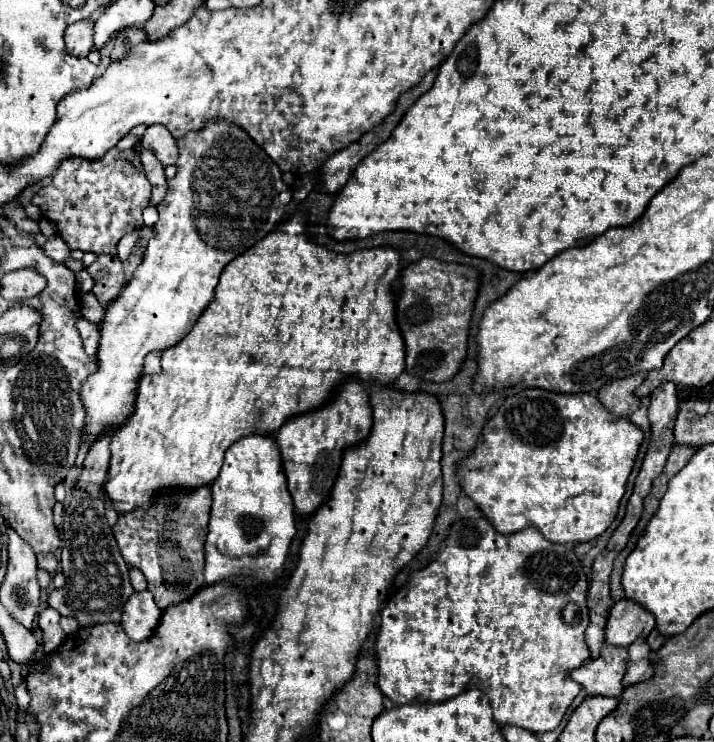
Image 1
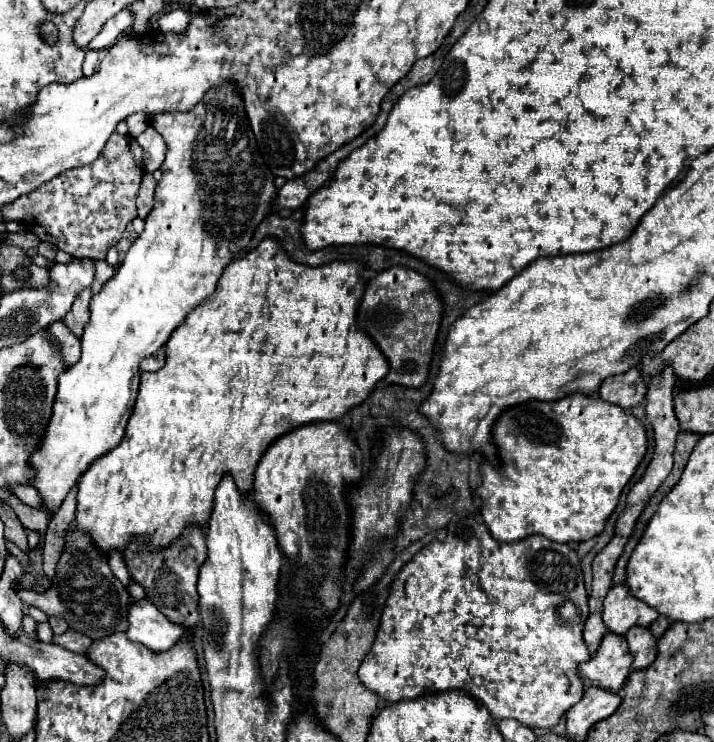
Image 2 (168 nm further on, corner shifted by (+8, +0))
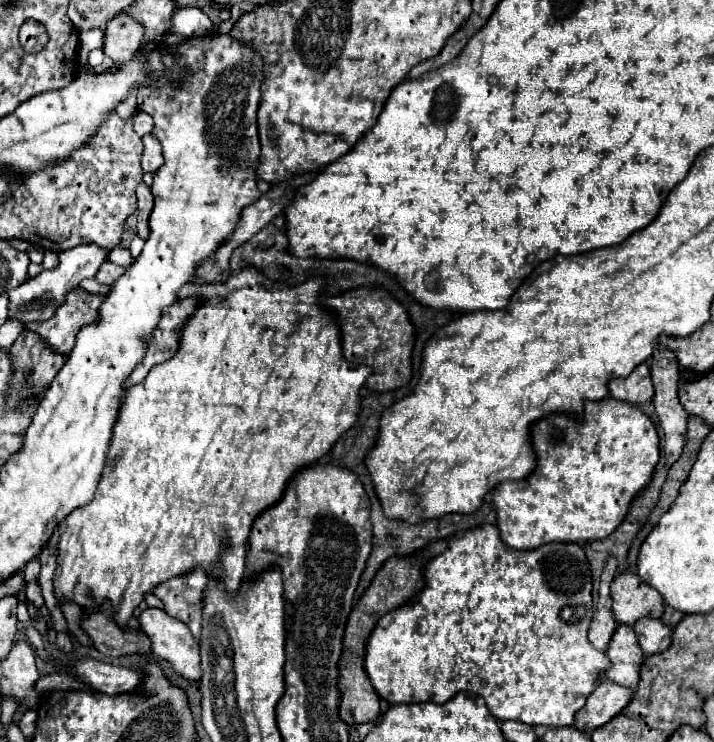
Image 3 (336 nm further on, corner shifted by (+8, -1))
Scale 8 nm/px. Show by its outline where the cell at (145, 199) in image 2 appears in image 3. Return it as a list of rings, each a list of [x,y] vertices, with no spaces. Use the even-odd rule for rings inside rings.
[[[140,183],[136,189],[138,195],[138,225],[136,225],[136,233],[146,239],[148,237],[148,217],[154,205],[154,195],[150,191],[150,187],[146,183]]]

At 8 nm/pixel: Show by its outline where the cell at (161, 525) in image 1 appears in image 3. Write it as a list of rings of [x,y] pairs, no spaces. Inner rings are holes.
[[[196,567],[188,573],[172,577],[154,587],[154,595],[164,603],[164,611],[170,617],[184,621],[192,635],[200,639],[202,629],[202,595],[206,589],[208,575],[204,569]]]

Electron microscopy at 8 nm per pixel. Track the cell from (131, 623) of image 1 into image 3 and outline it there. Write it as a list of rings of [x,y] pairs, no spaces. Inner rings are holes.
[[[144,609],[140,613],[140,629],[152,641],[152,653],[172,663],[174,671],[190,681],[200,679],[198,643],[188,625],[166,615],[162,609]]]

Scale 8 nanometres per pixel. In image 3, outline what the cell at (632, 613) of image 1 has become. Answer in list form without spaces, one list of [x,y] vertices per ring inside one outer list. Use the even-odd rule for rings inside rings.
[[[620,573],[610,587],[612,613],[616,623],[634,625],[642,617],[658,619],[664,613],[664,601],[658,591],[638,579],[636,573]]]

